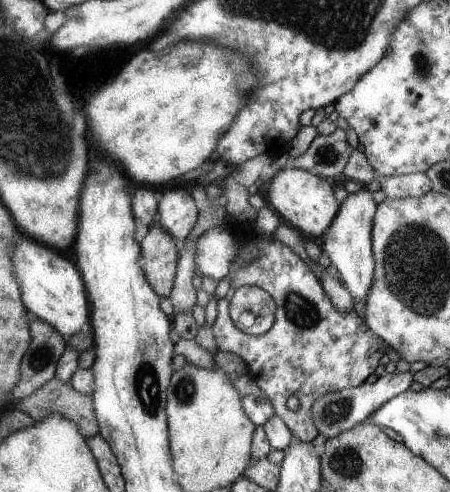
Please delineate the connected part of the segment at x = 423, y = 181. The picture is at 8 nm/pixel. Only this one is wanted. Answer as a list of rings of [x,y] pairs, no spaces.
[[[412,173],[398,176],[376,177],[374,181],[380,183],[380,191],[386,198],[422,197],[432,192],[430,179],[425,173]]]

